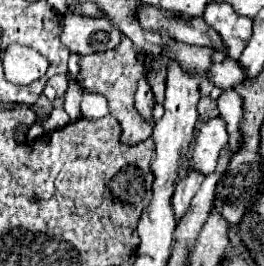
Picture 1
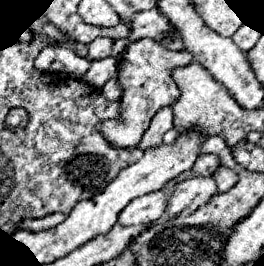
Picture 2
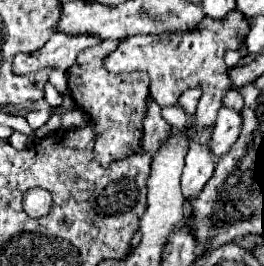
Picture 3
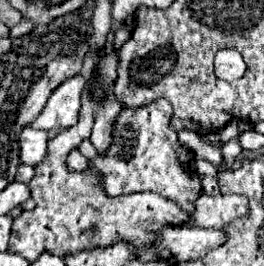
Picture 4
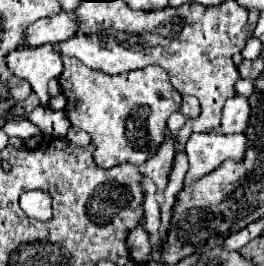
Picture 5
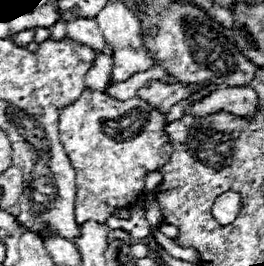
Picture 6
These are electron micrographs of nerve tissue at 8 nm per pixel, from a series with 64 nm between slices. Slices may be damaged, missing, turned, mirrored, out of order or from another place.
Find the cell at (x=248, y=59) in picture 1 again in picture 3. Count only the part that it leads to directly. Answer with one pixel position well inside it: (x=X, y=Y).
(x=263, y=36)

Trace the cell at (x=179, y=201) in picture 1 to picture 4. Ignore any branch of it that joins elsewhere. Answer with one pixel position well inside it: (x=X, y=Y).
(x=61, y=110)

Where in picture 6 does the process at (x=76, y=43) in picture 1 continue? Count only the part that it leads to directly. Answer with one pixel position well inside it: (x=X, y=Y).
(x=91, y=249)

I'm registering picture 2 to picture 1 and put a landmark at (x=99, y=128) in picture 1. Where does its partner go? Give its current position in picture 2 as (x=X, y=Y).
(x=111, y=107)

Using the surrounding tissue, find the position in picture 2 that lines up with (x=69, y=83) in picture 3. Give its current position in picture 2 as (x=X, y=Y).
(x=118, y=54)

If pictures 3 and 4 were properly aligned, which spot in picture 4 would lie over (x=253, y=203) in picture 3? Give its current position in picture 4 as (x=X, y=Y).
(x=12, y=61)

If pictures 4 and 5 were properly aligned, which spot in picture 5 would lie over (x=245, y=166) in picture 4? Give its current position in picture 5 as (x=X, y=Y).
(x=19, y=102)

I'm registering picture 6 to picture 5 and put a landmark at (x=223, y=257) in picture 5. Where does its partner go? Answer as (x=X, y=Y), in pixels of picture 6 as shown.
(x=230, y=15)

